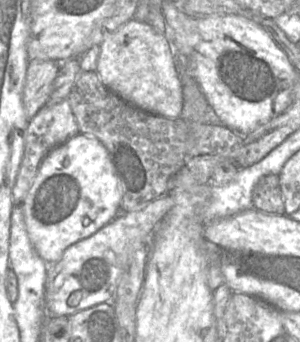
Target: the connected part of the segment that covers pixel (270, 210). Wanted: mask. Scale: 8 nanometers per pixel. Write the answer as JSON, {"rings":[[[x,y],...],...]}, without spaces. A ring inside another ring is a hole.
{"rings":[[[278,175],[263,176],[252,193],[253,207],[266,214],[284,215],[284,201]]]}

